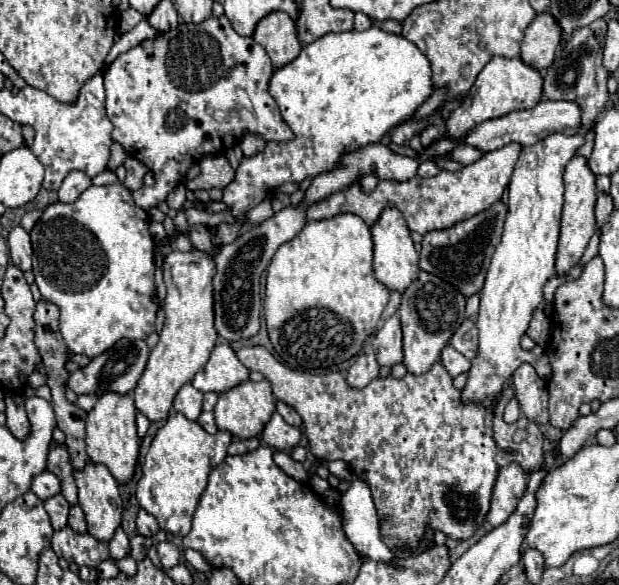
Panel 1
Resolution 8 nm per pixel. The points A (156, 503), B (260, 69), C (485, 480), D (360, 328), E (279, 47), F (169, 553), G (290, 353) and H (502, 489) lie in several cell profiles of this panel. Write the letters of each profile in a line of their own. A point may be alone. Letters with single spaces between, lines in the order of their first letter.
A
B
C
D G
E
F
H

